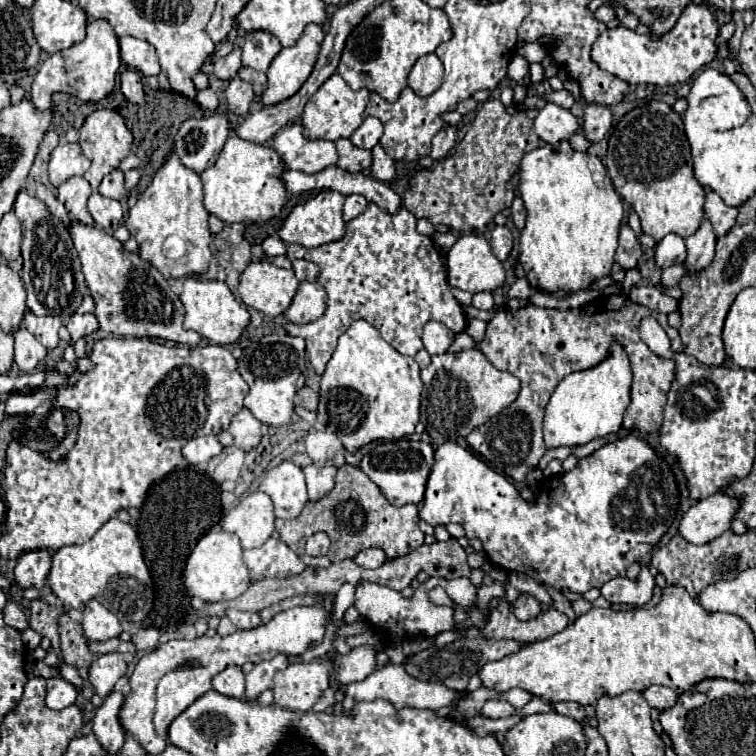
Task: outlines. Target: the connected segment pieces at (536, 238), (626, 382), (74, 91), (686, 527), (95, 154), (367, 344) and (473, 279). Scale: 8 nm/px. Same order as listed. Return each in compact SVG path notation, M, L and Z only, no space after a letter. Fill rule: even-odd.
M567 141L529 151L519 167L519 193L527 209L519 261L535 289L567 297L611 273L623 201L599 157L573 151Z
M611 343L609 355L595 367L567 375L553 391L543 417L543 437L549 449L565 445L585 445L597 437L617 433L629 405L633 373L629 357L619 343Z
M95 19L87 25L87 37L81 43L55 55L49 55L43 61L41 69L33 79L29 101L41 111L51 109L51 95L55 91L75 95L81 101L99 101L113 91L119 67L121 67L119 39L105 19Z
M715 493L701 501L697 501L687 515L683 517L679 525L679 533L683 539L705 545L709 539L715 539L723 531L727 531L735 519L735 513L739 511L741 497L727 495L727 493Z
M101 109L101 111L93 111L91 115L85 117L81 129L79 129L79 145L83 149L83 153L91 159L91 167L85 173L85 179L91 183L93 189L99 187L101 179L111 173L113 169L119 167L119 163L131 153L131 145L133 145L133 135L125 125L123 115L119 113L119 109Z
M359 319L339 337L339 345L327 363L327 369L321 377L321 387L319 387L321 399L317 407L317 417L327 427L331 427L341 439L343 447L349 453L353 453L377 439L397 441L405 435L411 435L415 431L415 425L419 423L421 389L423 389L423 383L419 377L419 365L415 363L415 359L401 355L381 337L381 333L371 323Z
M479 233L461 235L447 253L449 283L469 293L495 291L505 281L501 261L491 253L487 239Z

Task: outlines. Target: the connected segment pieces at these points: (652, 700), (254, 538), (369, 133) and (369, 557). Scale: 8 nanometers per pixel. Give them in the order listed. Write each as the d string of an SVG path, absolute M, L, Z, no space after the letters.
M653 685L653 687L645 689L643 697L647 699L647 703L653 709L659 709L659 711L669 709L677 703L677 693L671 687L663 687L663 685Z
M257 491L241 499L241 503L223 519L223 529L235 533L241 539L243 549L261 547L273 533L273 503Z
M367 117L361 127L351 135L351 143L361 149L373 149L383 135L383 125L377 117Z
M363 549L353 557L353 561L363 569L365 569L365 565L369 569L377 569L379 565L383 565L387 561L387 555L381 549Z

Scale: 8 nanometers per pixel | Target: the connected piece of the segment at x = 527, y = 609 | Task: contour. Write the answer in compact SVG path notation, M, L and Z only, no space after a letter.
M521 595L517 601L513 601L513 605L515 605L513 613L519 621L535 619L541 613L541 603L533 595Z

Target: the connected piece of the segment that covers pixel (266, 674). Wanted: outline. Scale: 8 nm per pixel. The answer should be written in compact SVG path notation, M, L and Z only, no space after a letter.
M279 653L275 655L273 659L269 661L261 661L253 667L251 673L245 675L247 679L247 699L253 701L261 691L265 689L271 689L273 687L273 675L281 669L285 669L289 663L287 663L287 655L285 653Z

